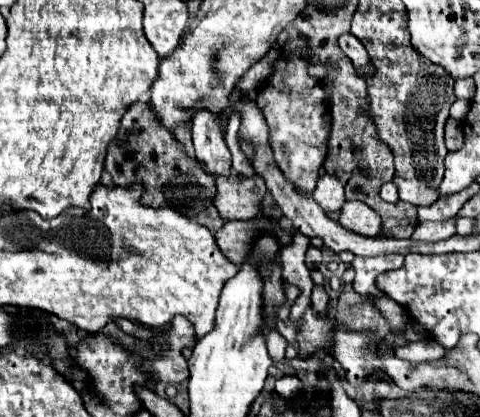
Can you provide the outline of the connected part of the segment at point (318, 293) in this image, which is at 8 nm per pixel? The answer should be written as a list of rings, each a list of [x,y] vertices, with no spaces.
[[[315,287],[313,295],[311,295],[311,303],[313,303],[313,309],[315,309],[317,315],[325,315],[327,313],[327,301],[329,301],[327,291],[323,291],[321,287]]]

